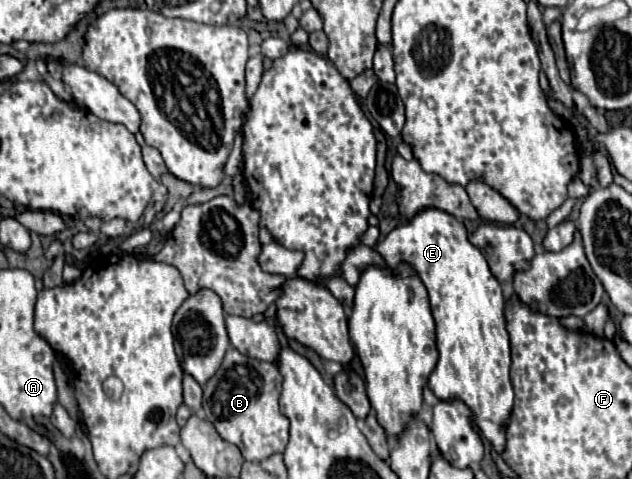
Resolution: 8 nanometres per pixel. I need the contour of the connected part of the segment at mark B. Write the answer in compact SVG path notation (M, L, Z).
M229 347L221 367L217 369L217 373L205 383L203 387L203 411L205 411L205 419L211 421L217 429L217 433L237 445L245 457L245 461L263 461L269 459L275 453L283 453L287 443L289 443L289 419L279 411L279 393L281 393L281 375L275 363L267 363L267 361L259 361L259 359L251 359L247 355L237 353L237 349Z

